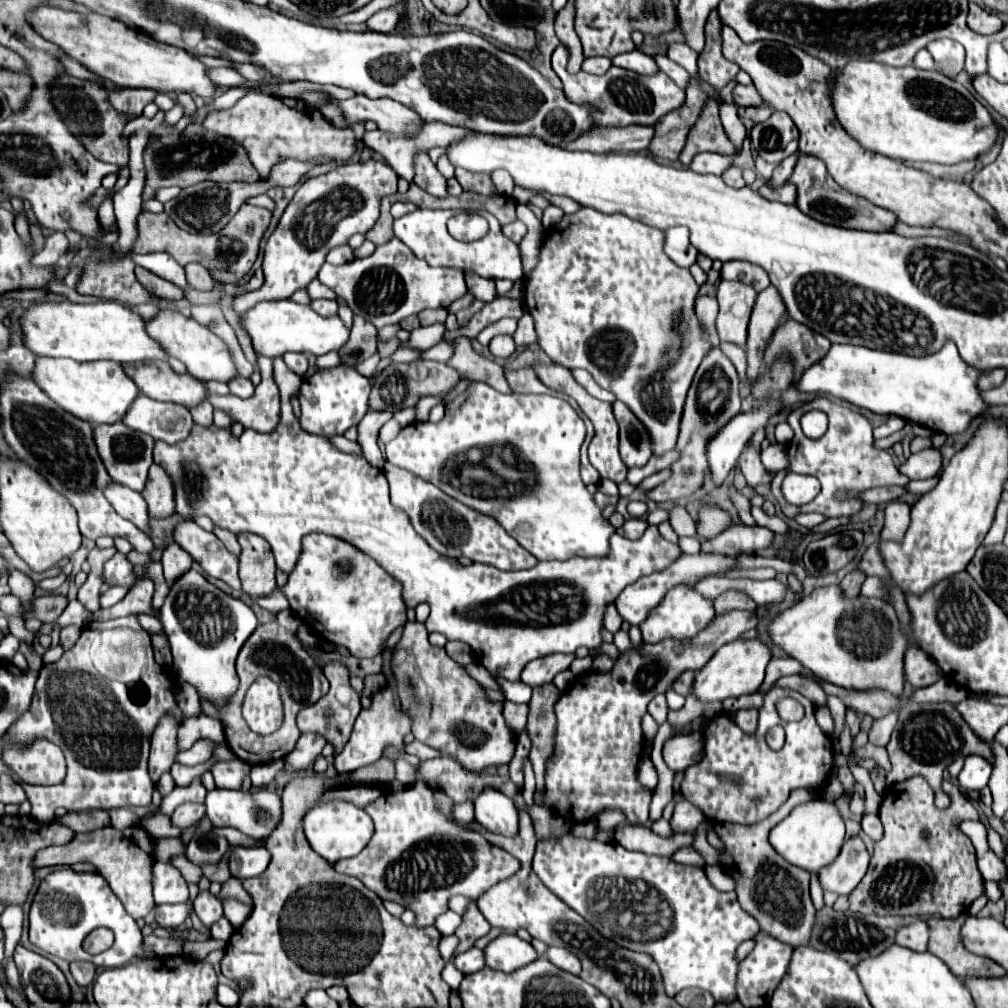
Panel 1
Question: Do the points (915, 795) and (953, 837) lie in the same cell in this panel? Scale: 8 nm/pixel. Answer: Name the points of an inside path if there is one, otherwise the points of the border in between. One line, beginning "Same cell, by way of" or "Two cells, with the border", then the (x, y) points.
Same cell, by way of (921, 817), (937, 828), (942, 832), (951, 841)

